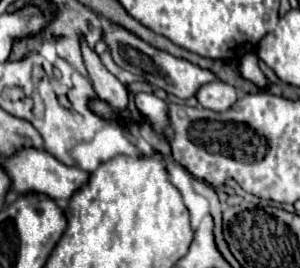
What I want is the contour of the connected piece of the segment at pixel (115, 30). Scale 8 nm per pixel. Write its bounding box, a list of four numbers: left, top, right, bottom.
[102,24,216,98]

